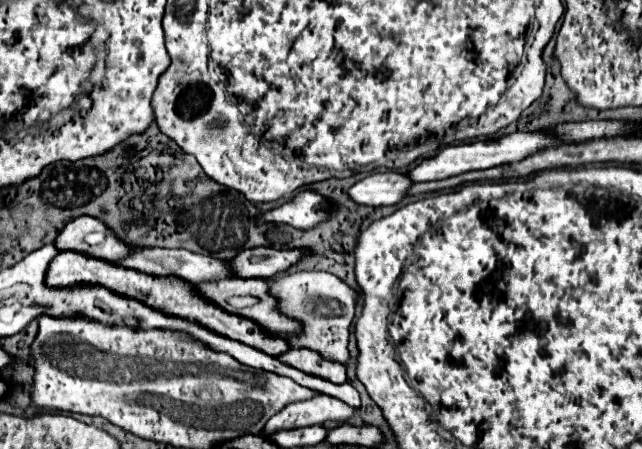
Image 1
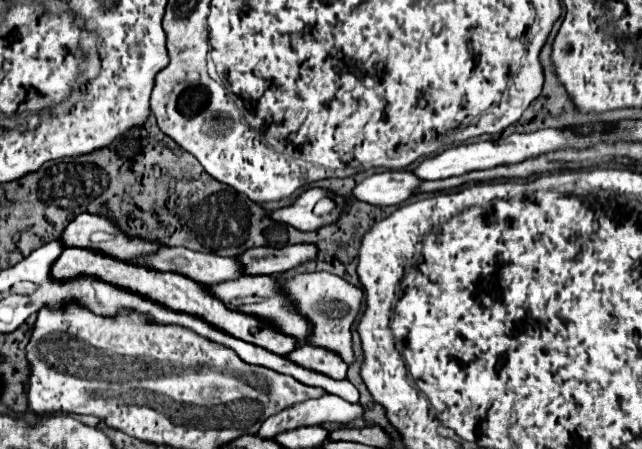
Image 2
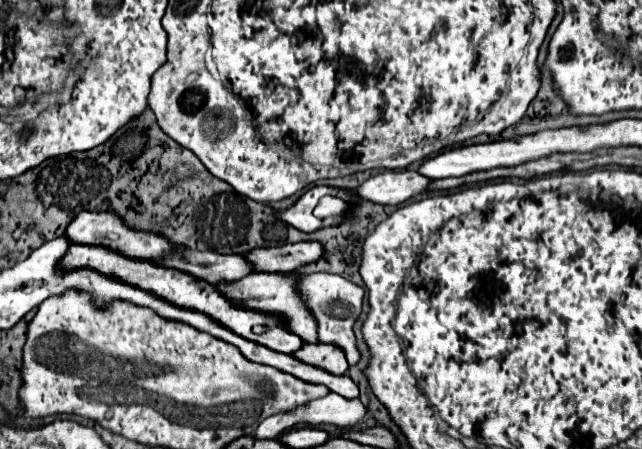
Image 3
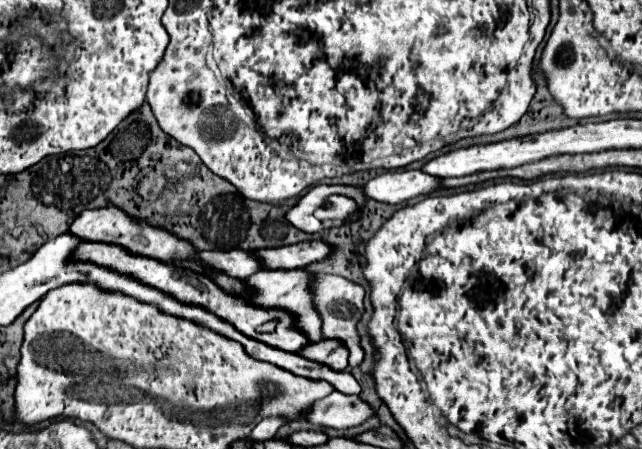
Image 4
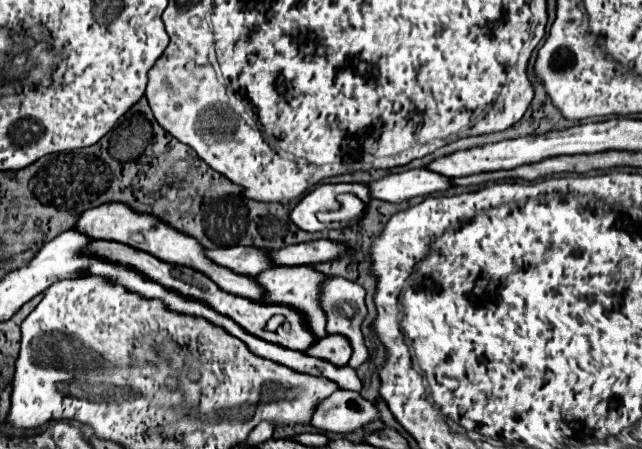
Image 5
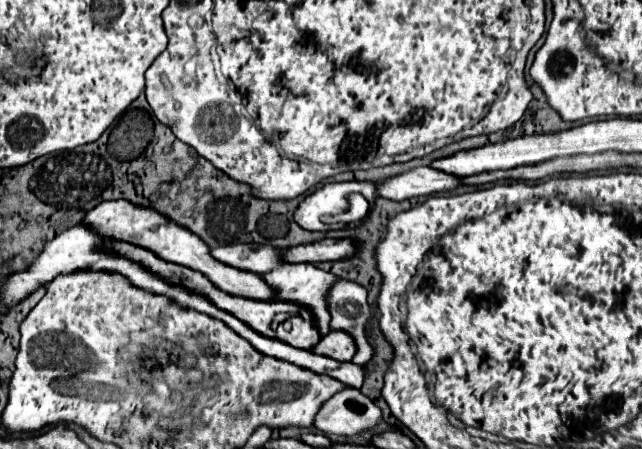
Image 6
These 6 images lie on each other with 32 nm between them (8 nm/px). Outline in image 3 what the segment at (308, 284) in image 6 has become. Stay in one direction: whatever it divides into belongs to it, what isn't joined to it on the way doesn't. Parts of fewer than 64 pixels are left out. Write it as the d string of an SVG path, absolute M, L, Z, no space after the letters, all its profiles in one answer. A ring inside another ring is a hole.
M252 272L252 276L244 276L238 282L220 284L218 290L232 302L242 304L244 308L258 310L258 312L276 312L288 320L288 328L296 332L304 342L318 342L318 322L312 316L312 310L304 304L304 296L298 290L302 274L298 272Z

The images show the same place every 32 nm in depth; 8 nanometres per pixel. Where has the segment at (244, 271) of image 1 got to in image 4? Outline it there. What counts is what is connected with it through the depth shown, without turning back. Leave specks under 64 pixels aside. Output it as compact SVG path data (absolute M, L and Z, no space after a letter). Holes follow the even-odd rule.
M324 240L316 242L300 242L294 246L284 246L276 250L258 250L264 258L264 268L270 270L292 270L292 268L304 268L312 262L326 260L332 254L332 248Z

